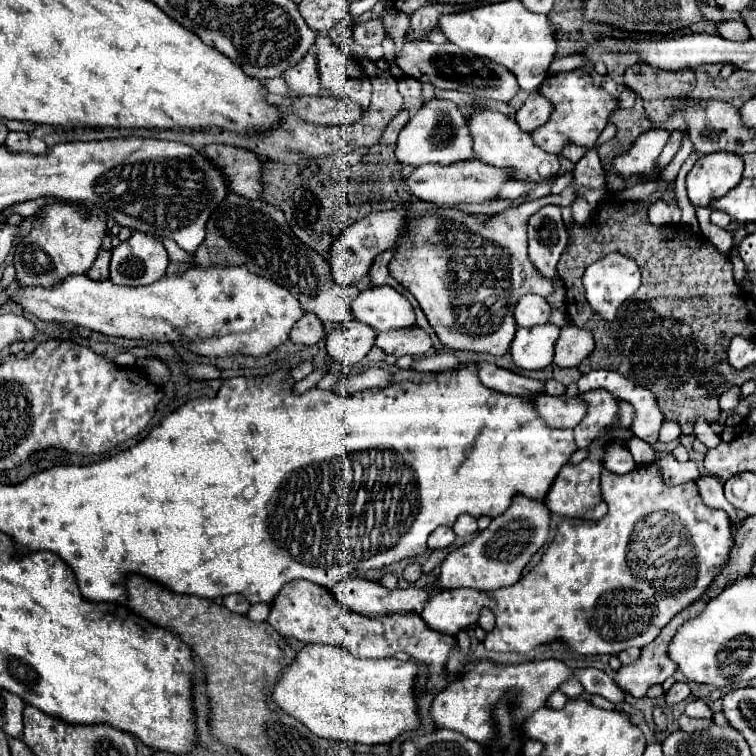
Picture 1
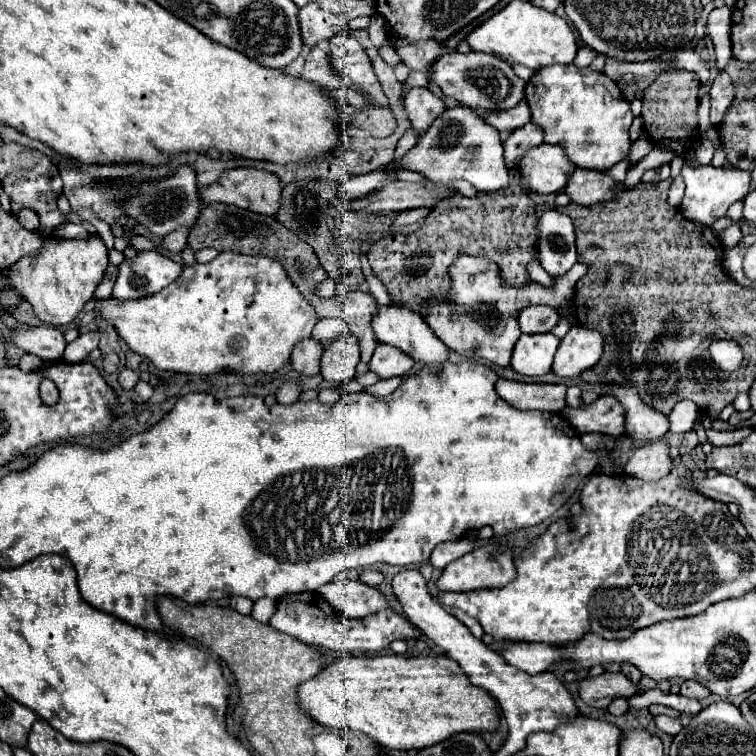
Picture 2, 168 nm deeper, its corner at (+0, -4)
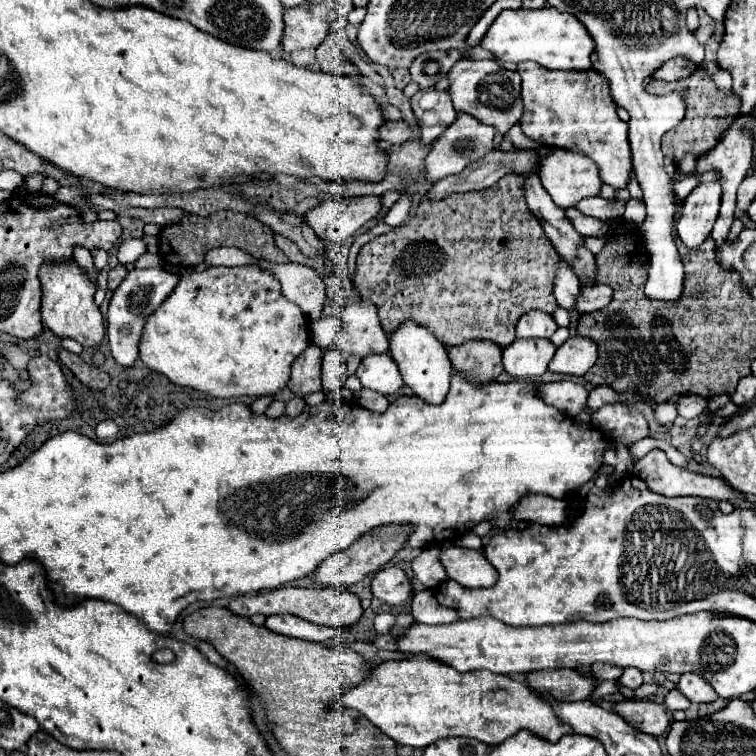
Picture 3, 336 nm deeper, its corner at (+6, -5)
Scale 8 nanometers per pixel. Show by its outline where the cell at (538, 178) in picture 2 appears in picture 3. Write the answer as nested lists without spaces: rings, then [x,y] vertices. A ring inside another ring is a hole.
[[[554,150],[548,158],[542,158],[540,180],[542,180],[542,186],[548,190],[548,194],[552,196],[554,204],[558,204],[564,210],[576,206],[582,198],[598,196],[604,184],[600,178],[598,166],[592,164],[590,158],[576,154],[576,152],[564,152],[564,150]]]

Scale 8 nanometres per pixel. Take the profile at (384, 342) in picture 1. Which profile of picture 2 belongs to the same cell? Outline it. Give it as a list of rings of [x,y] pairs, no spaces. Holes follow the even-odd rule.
[[[378,343],[374,357],[368,365],[370,365],[370,371],[378,373],[382,379],[388,379],[394,375],[406,375],[414,367],[412,359],[408,359],[404,351],[396,347],[388,347],[384,343]]]

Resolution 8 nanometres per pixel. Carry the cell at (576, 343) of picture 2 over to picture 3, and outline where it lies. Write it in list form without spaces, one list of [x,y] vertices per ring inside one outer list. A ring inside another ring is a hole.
[[[582,336],[568,338],[554,354],[548,364],[548,370],[568,374],[568,376],[584,376],[598,358],[596,344]]]

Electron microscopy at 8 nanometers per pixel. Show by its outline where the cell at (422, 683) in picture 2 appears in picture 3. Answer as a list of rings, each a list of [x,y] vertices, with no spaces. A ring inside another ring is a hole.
[[[410,656],[408,660],[390,660],[374,666],[362,684],[342,696],[340,704],[362,712],[398,744],[414,748],[426,748],[452,736],[478,738],[488,746],[496,746],[520,730],[528,730],[548,742],[558,742],[564,734],[572,734],[566,724],[558,724],[550,704],[524,682],[510,676],[494,676],[486,670],[458,672],[428,656]]]

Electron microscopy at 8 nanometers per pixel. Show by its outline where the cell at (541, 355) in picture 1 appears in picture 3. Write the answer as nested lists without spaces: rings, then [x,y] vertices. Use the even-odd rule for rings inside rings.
[[[518,338],[514,344],[504,348],[504,370],[514,378],[542,376],[548,370],[556,348],[550,340],[524,340]]]

